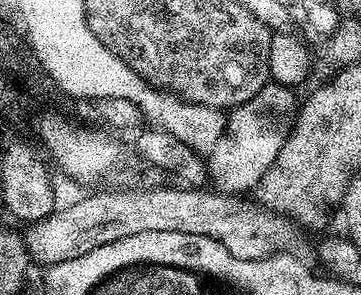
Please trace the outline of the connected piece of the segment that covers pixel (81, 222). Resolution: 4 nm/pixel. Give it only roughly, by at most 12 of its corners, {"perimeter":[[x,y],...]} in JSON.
{"perimeter":[[205,187],[93,191],[24,234],[58,265],[139,231],[207,235],[244,261],[297,222]]}

